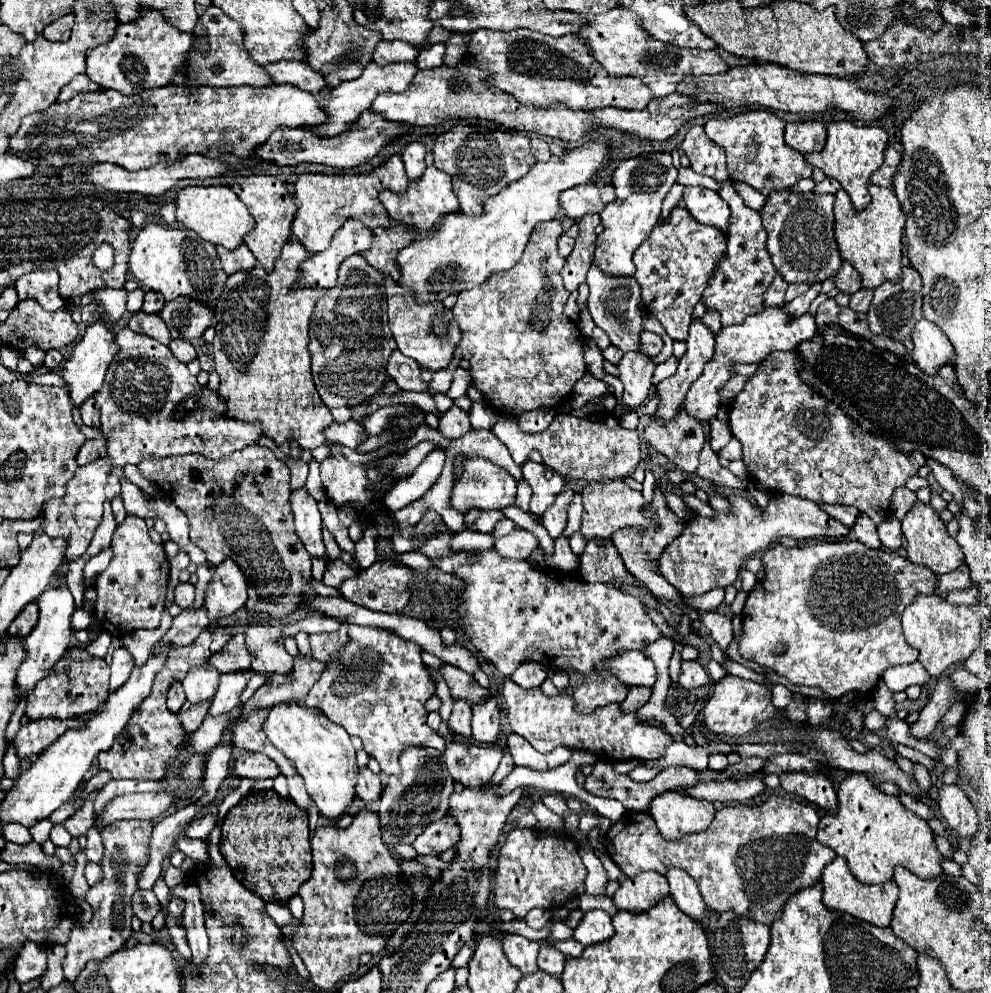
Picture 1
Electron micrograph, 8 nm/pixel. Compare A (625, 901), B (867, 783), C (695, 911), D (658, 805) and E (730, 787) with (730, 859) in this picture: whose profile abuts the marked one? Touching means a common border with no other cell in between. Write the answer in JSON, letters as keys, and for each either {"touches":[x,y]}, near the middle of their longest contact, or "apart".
{"A":{"touches":[643,871]},"B":{"touches":[818,839]},"C":{"touches":[691,878]},"D":{"touches":[684,834]},"E":{"touches":[734,802]}}

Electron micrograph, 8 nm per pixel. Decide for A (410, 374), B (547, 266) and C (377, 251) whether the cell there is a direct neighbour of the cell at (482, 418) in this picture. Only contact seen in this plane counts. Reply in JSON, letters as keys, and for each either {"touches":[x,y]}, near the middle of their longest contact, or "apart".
{"A":"apart","B":{"touches":[492,406]},"C":"apart"}

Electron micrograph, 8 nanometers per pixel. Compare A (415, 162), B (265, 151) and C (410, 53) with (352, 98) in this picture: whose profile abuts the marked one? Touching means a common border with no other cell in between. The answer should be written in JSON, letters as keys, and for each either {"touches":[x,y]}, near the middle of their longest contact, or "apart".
{"A":"apart","B":{"touches":[341,131]},"C":{"touches":[392,62]}}

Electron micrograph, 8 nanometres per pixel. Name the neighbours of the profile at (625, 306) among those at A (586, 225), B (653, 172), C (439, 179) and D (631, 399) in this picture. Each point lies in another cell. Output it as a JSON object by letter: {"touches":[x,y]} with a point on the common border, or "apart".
{"A":{"touches":[587,271]},"B":{"touches":[610,274]},"C":"apart","D":{"touches":[631,350]}}

